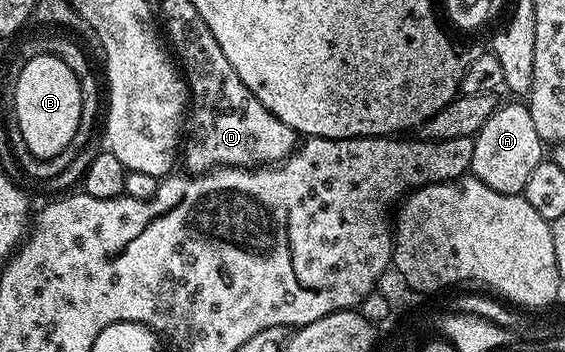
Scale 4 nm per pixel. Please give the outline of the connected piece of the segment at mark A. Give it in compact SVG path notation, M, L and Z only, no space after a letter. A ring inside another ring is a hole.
M522 102L514 103L518 104L499 103L488 122L480 126L477 136L473 137L470 172L480 182L484 182L484 186L492 186L492 190L500 194L517 196L525 193L532 170L536 170L536 166L544 158L544 141L540 134L536 134L529 107Z

